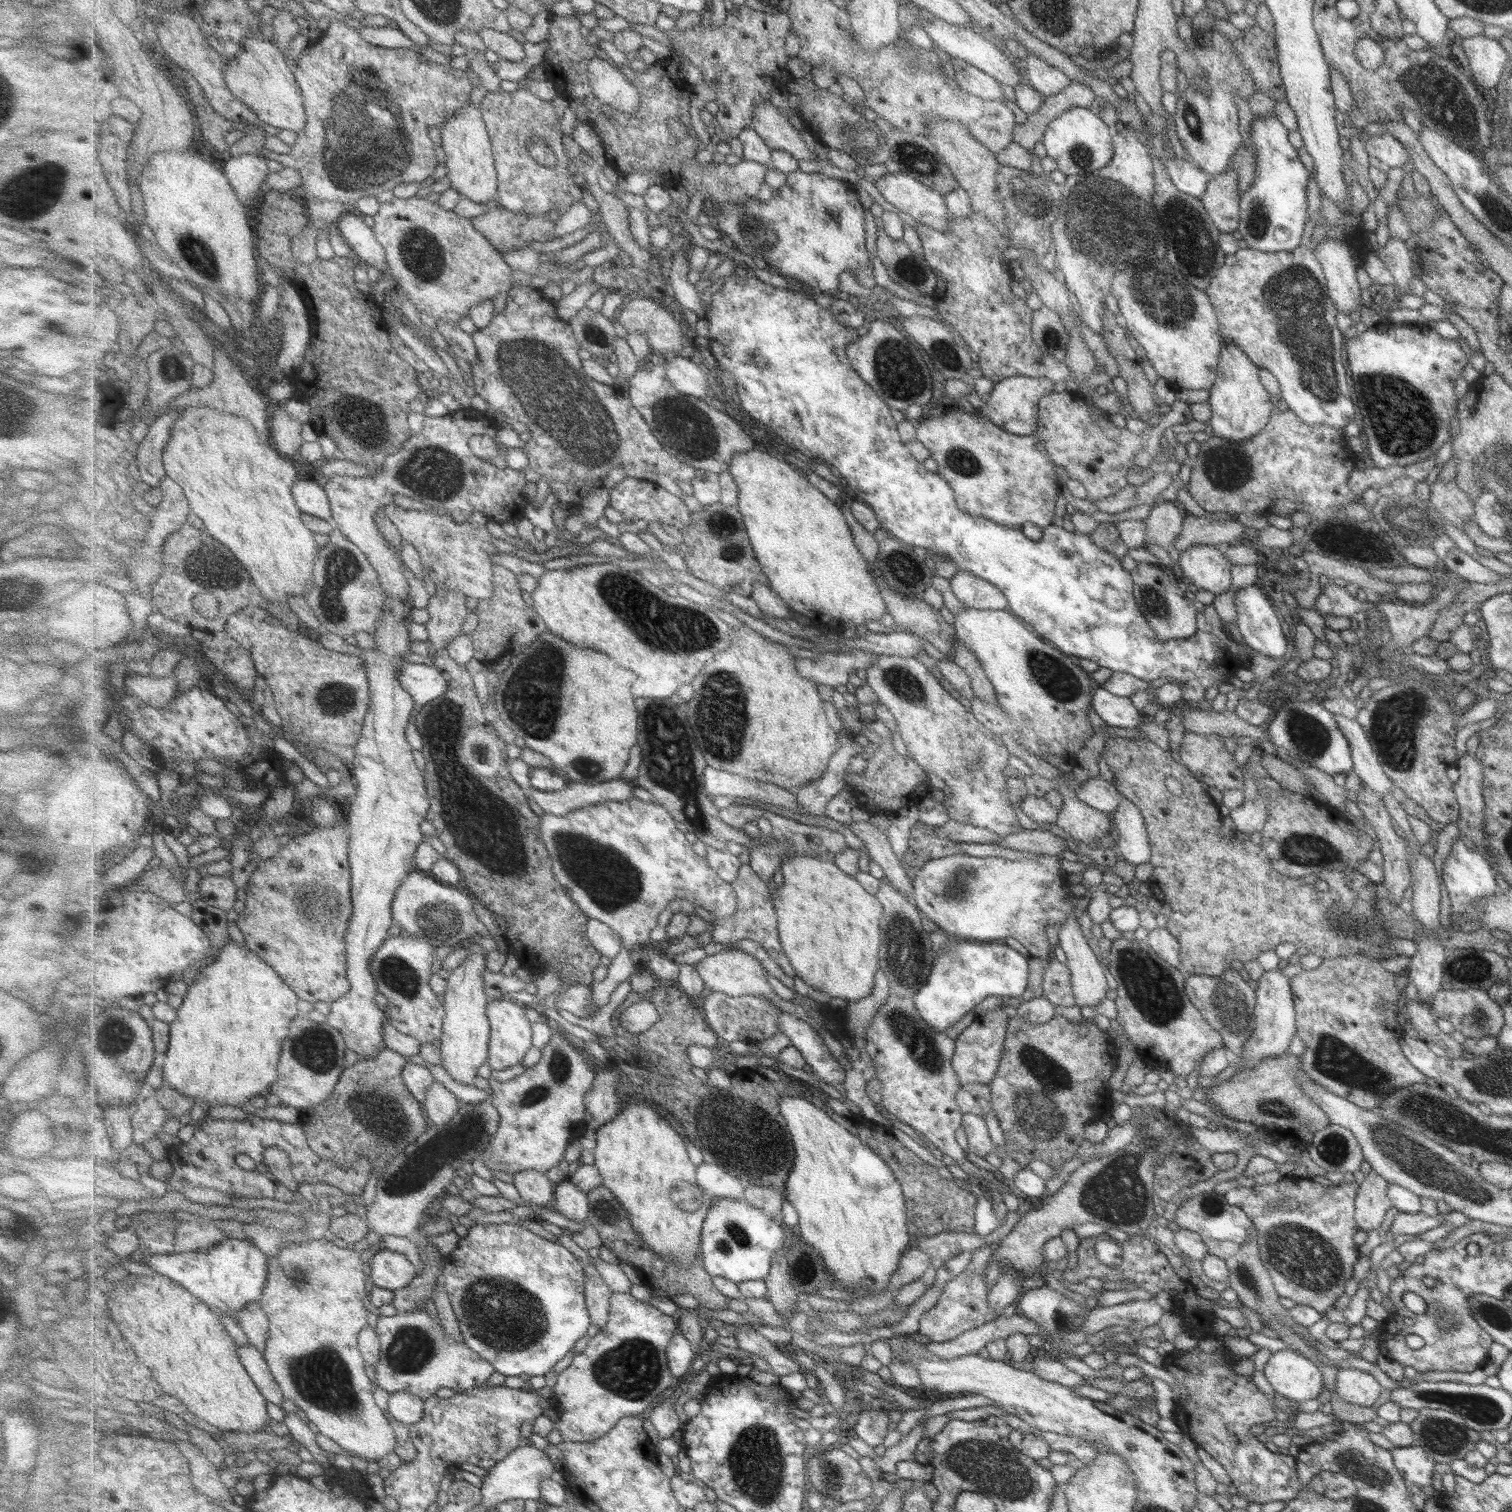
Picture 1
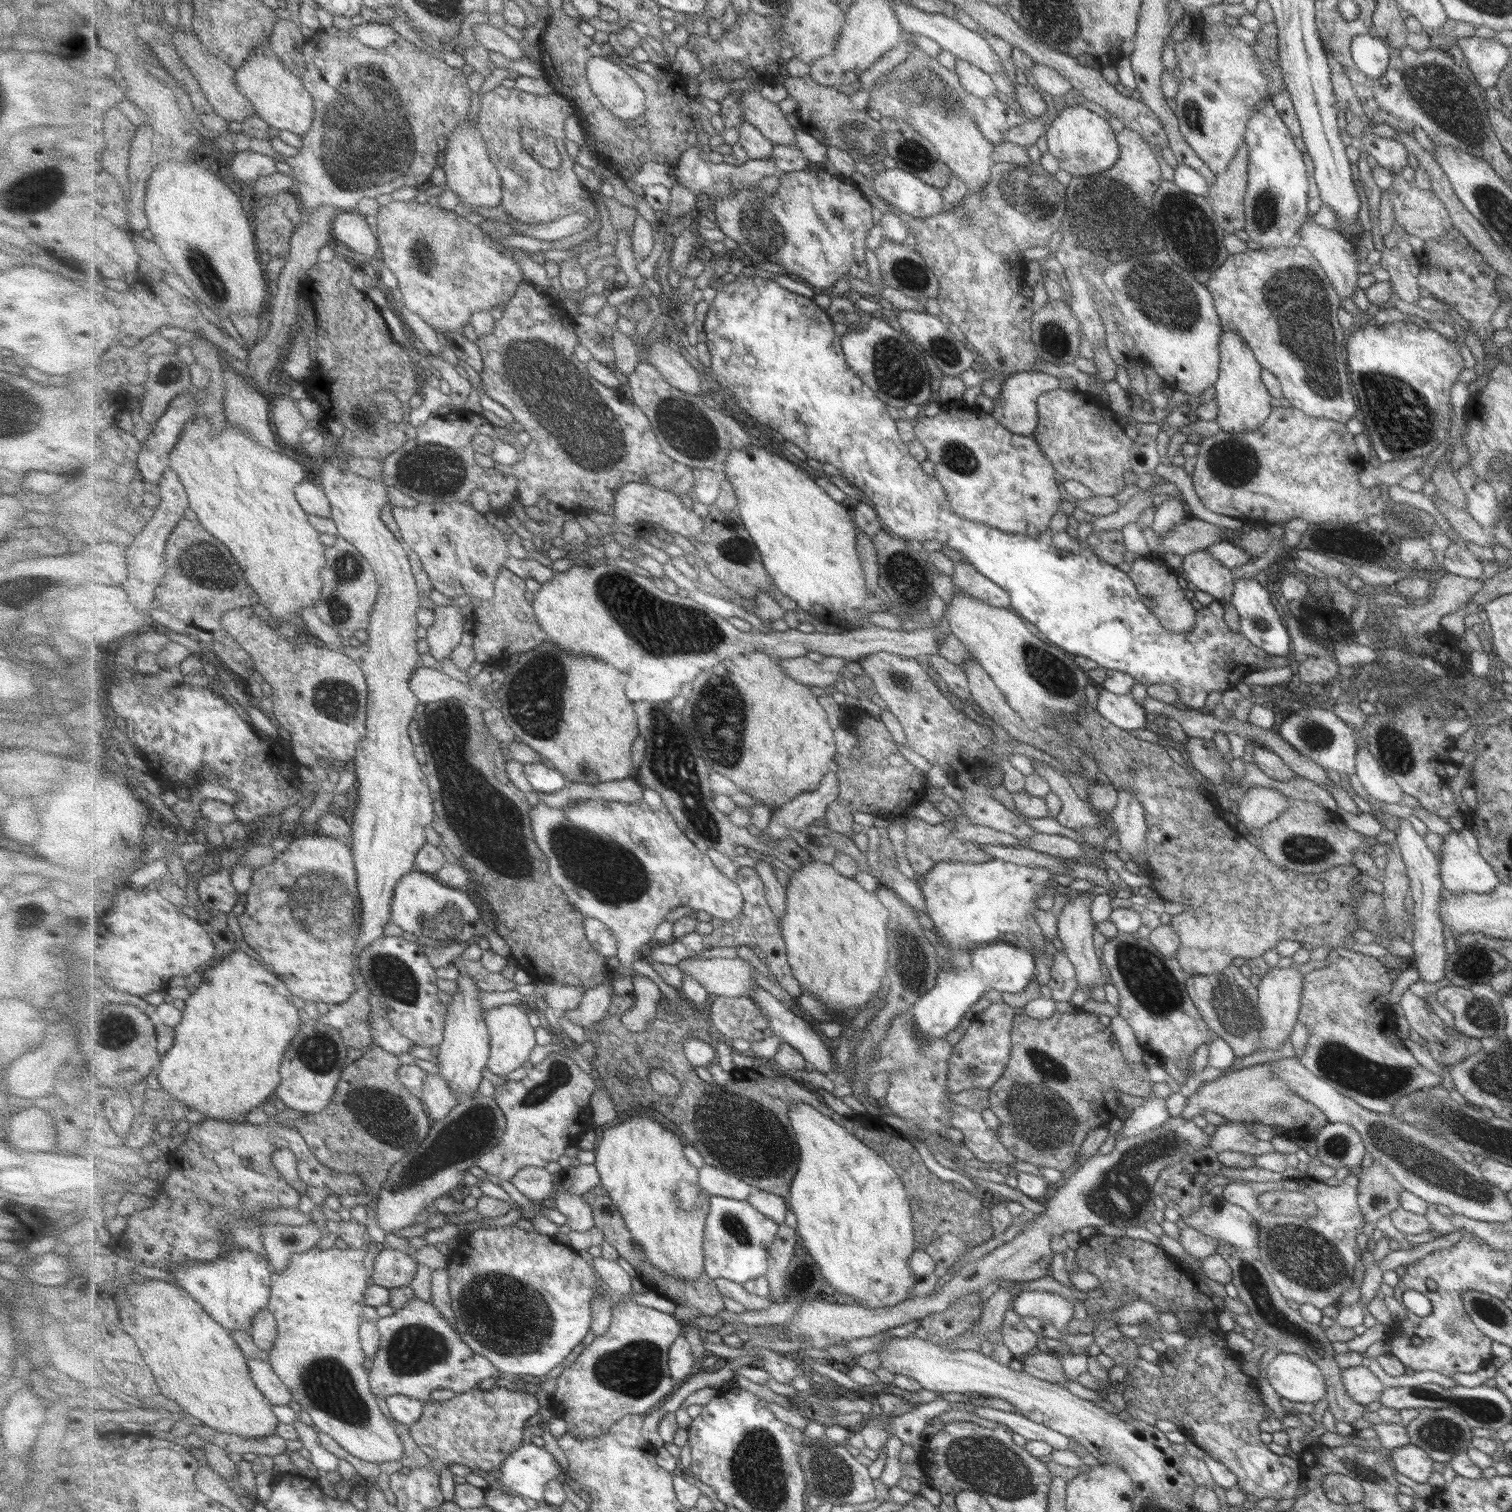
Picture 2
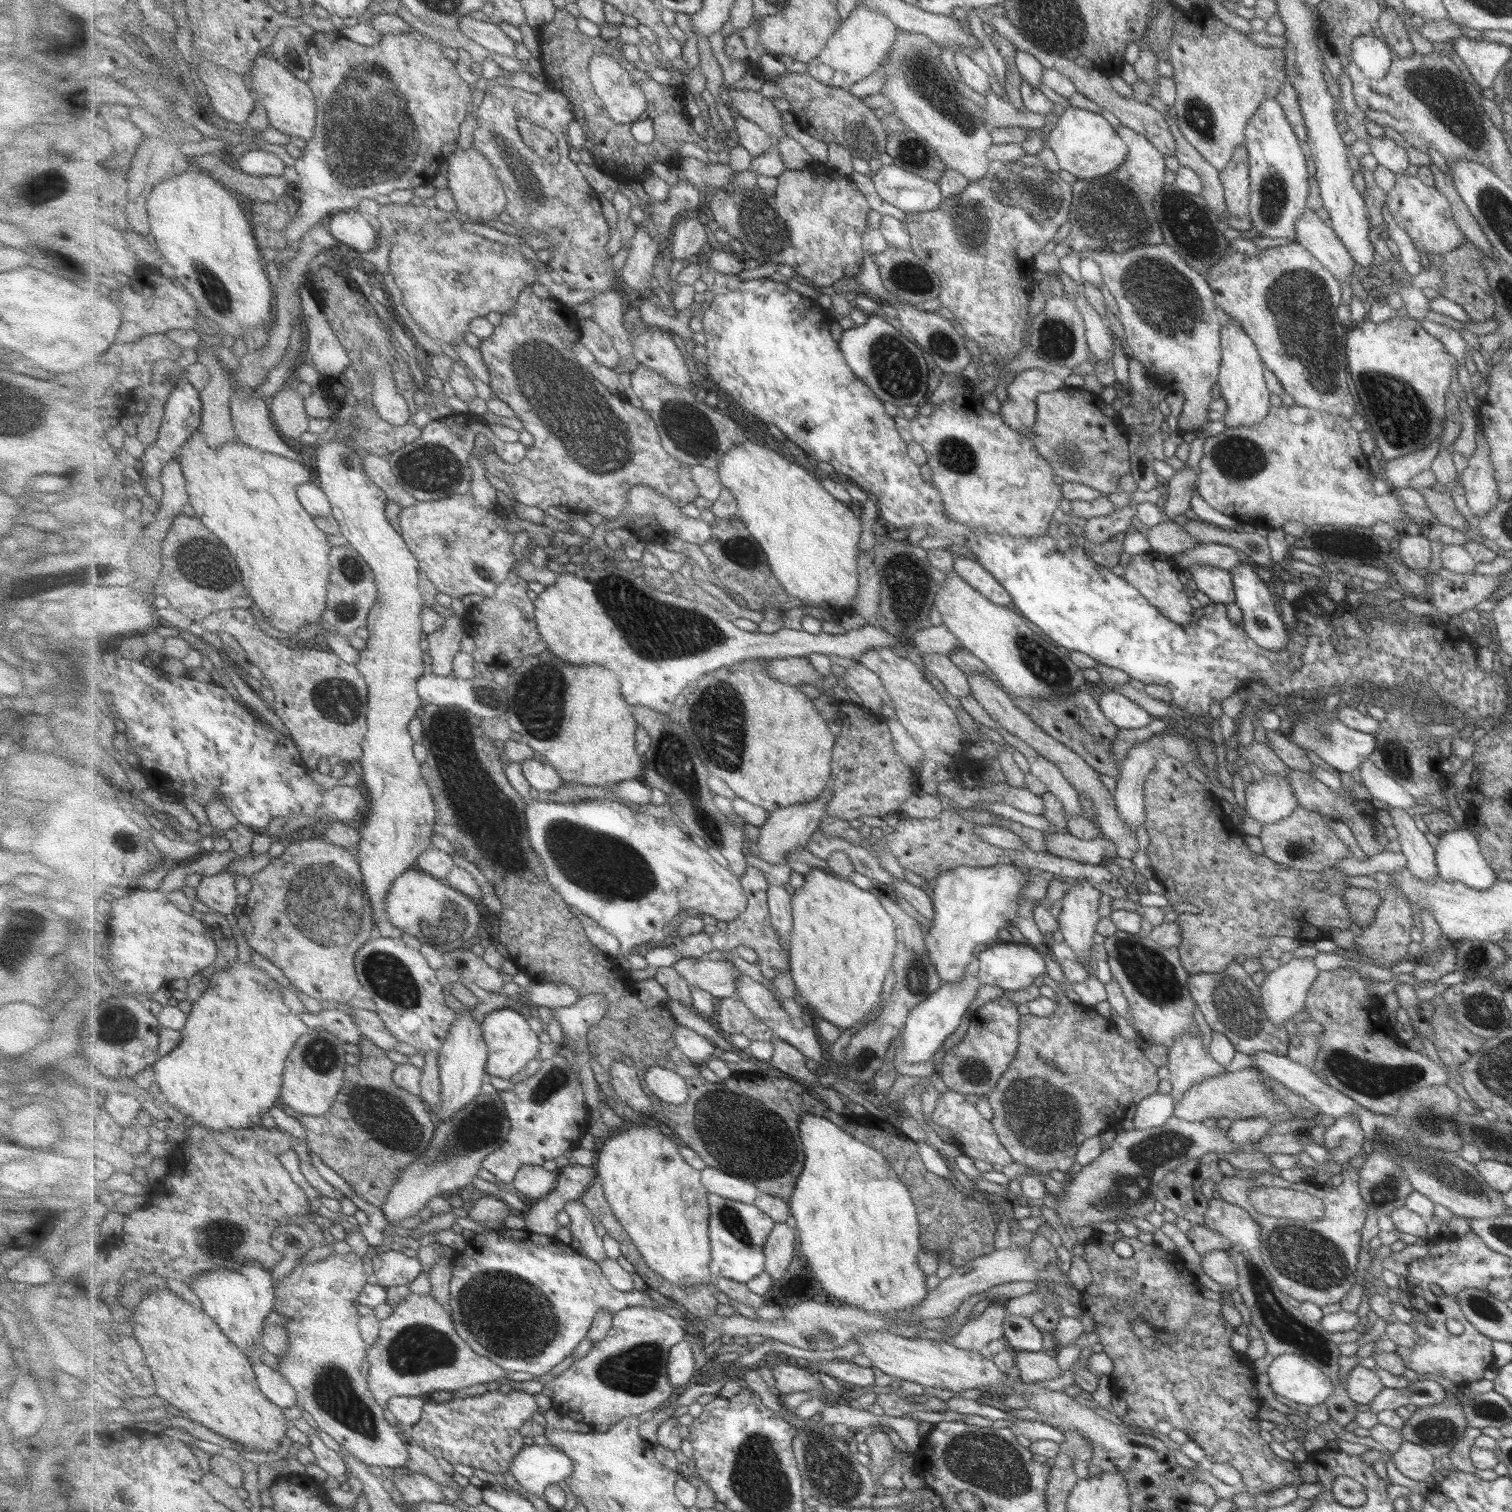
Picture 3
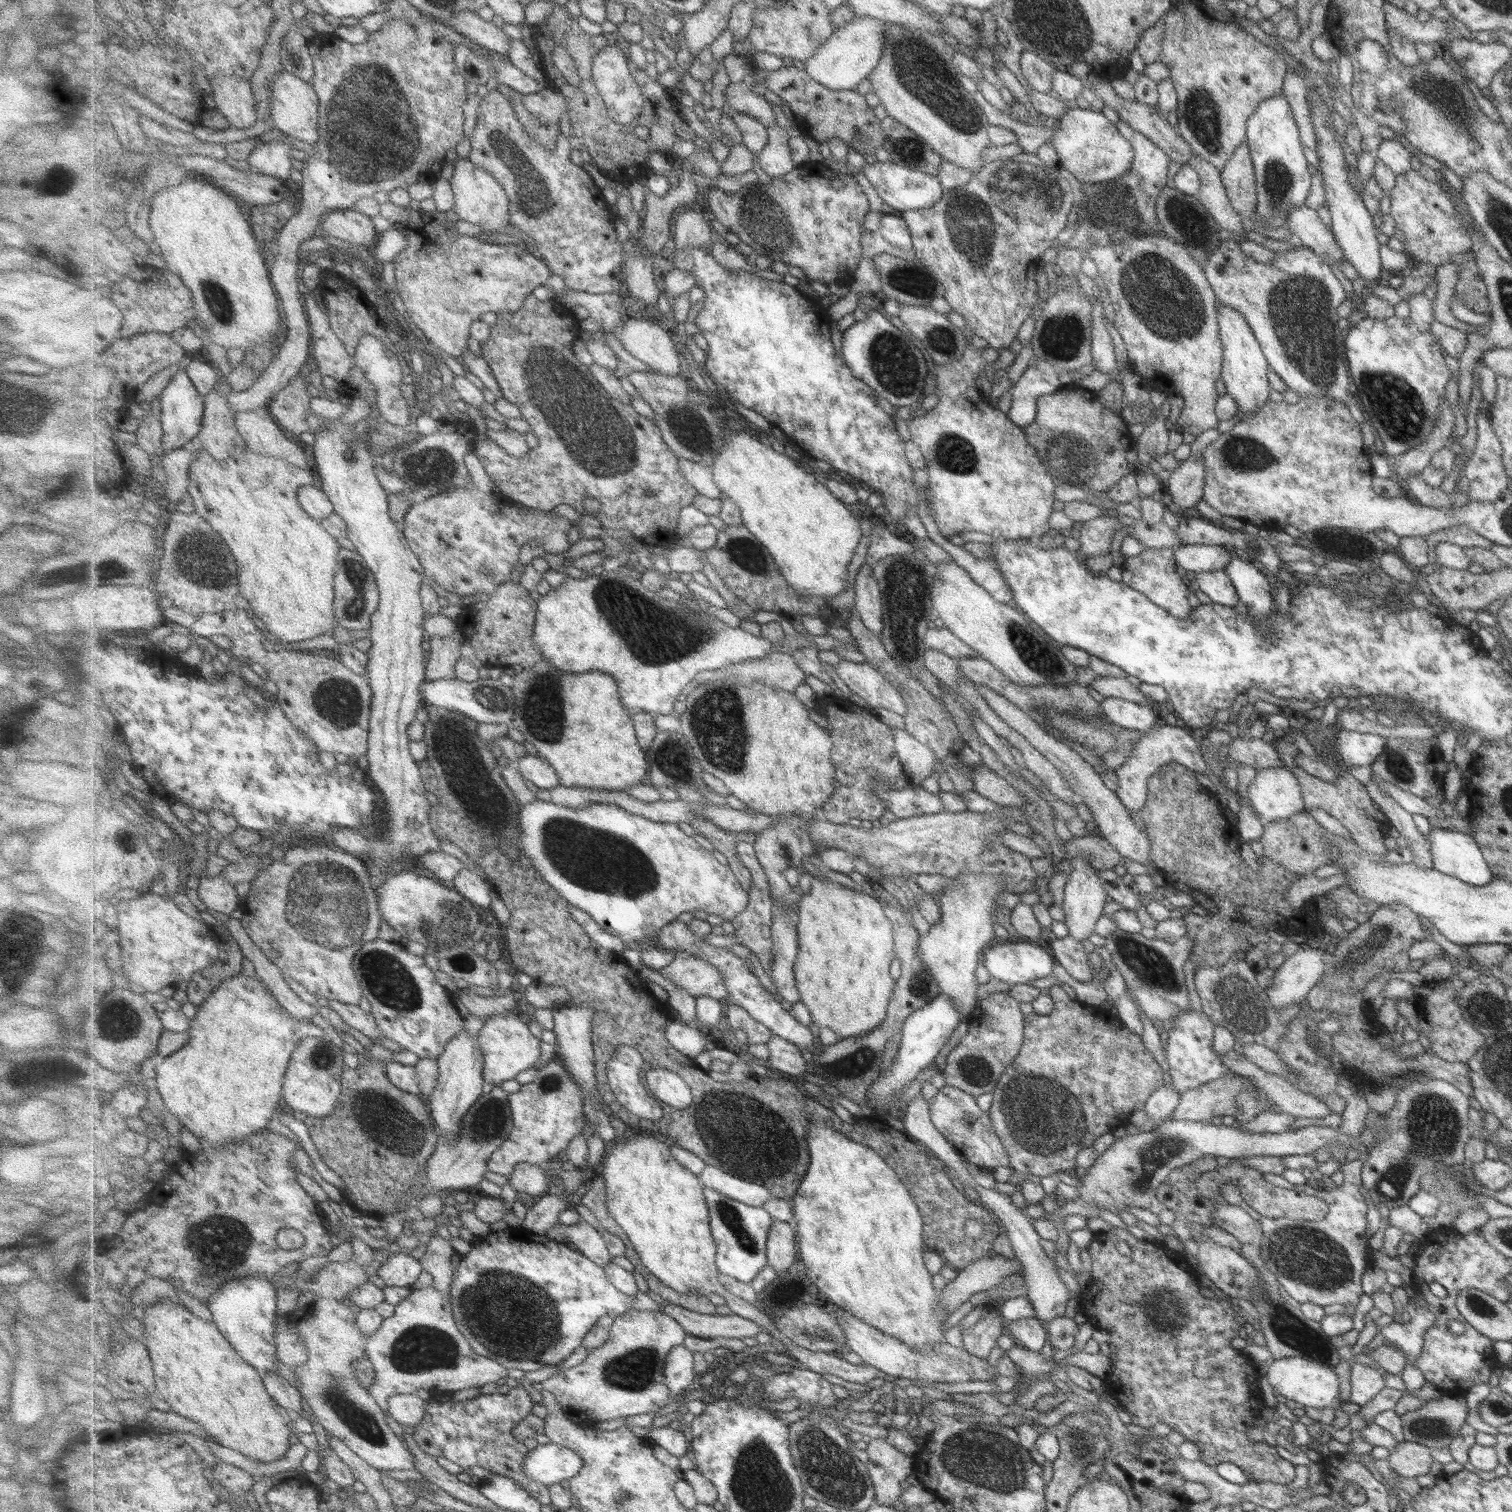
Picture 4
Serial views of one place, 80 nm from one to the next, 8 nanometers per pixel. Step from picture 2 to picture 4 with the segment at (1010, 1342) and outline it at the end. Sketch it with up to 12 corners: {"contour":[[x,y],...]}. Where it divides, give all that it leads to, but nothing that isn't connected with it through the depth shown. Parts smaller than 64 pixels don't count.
{"contour":[[1035,1318],[1003,1326],[1018,1347],[1040,1352],[1046,1328]]}

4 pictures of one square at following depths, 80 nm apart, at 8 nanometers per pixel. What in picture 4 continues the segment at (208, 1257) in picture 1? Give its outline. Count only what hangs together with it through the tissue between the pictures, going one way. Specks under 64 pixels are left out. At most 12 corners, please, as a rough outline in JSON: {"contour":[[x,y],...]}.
{"contour":[[256,1274],[206,1304],[233,1348],[277,1372],[277,1294]]}

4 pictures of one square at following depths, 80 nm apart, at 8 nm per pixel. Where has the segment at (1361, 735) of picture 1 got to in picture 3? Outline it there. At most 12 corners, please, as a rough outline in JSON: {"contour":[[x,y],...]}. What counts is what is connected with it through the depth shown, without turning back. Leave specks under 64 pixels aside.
{"contour":[[1369,758],[1357,767],[1372,798],[1407,811],[1415,799]]}

